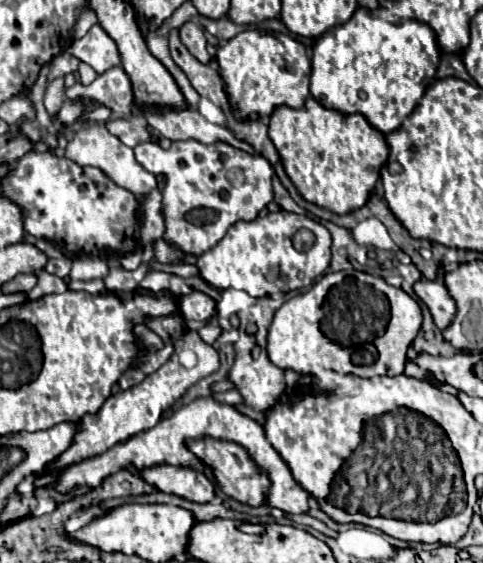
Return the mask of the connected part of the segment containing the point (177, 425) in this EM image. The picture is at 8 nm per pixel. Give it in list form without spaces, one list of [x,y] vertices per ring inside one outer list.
[[[199,397],[195,401],[191,401],[189,405],[183,405],[181,409],[177,409],[173,415],[163,417],[153,429],[147,429],[135,437],[131,437],[125,443],[115,445],[113,449],[83,459],[79,463],[73,463],[61,471],[55,473],[55,483],[53,489],[61,495],[69,495],[77,485],[79,487],[89,487],[95,489],[99,487],[99,483],[103,483],[103,479],[107,475],[113,475],[115,471],[121,469],[129,469],[129,471],[143,471],[149,467],[157,467],[157,465],[173,465],[173,467],[189,467],[189,469],[203,469],[203,461],[199,457],[195,457],[187,445],[189,439],[201,439],[201,437],[213,437],[213,439],[223,439],[223,441],[233,441],[241,447],[247,449],[249,457],[255,461],[255,465],[267,473],[269,477],[269,491],[267,491],[267,505],[269,507],[277,507],[283,513],[307,513],[309,505],[309,493],[303,491],[295,479],[291,477],[291,471],[287,467],[287,463],[279,457],[279,453],[271,447],[271,443],[265,437],[263,427],[249,419],[247,415],[239,413],[233,405],[225,405],[215,401],[213,397]]]

